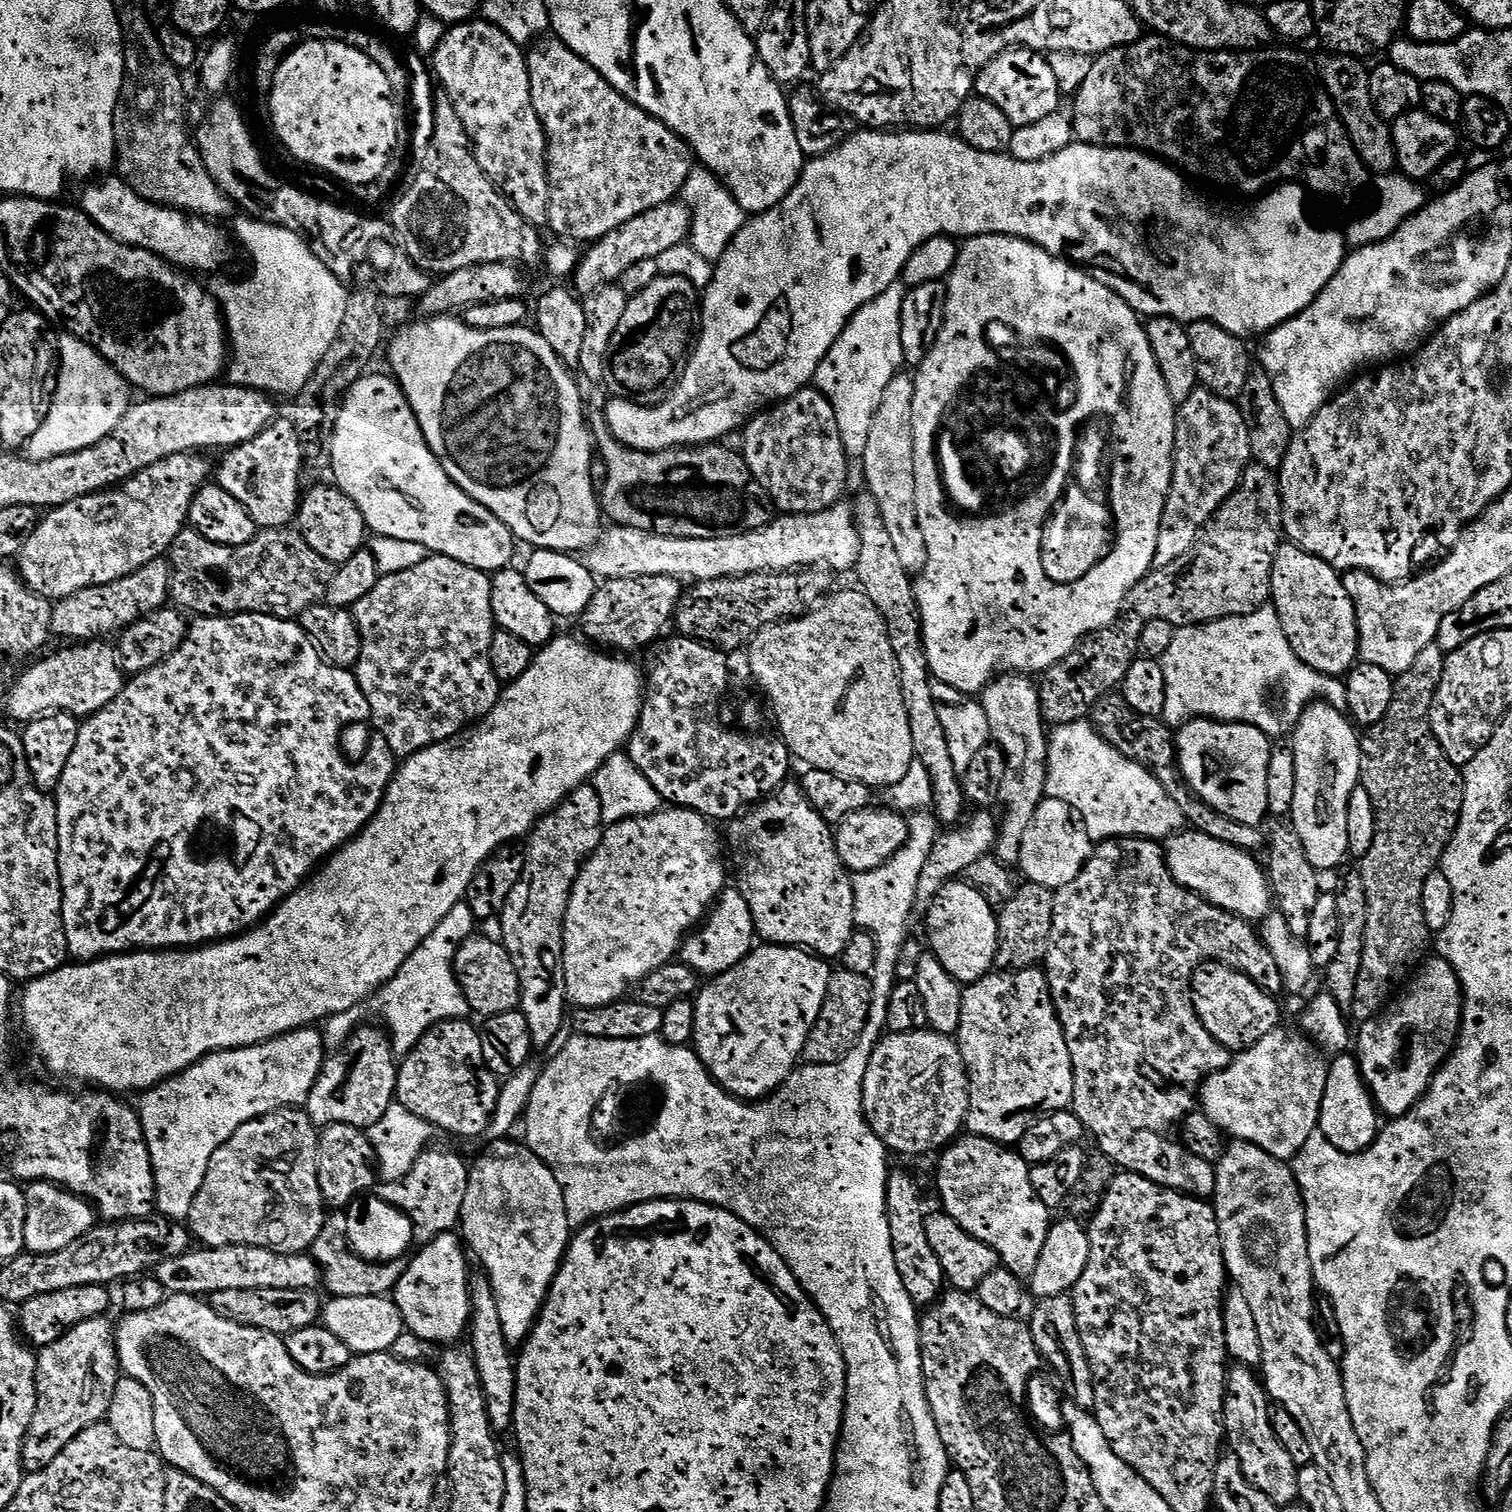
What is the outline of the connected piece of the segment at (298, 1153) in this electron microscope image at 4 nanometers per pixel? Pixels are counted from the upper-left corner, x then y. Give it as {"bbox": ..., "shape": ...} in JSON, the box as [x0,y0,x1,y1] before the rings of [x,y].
{"bbox":[217,1108,326,1254],"shape":[[[280,1108],[243,1123],[217,1152],[226,1152],[230,1164],[238,1160],[238,1170],[246,1168],[244,1180],[257,1180],[264,1188],[260,1220],[252,1228],[252,1240],[242,1245],[262,1247],[281,1254],[302,1254],[311,1249],[326,1219],[326,1205],[317,1180],[319,1131],[305,1109]]]}

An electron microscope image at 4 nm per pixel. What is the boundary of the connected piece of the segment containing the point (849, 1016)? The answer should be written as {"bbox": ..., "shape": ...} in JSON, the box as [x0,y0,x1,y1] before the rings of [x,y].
{"bbox":[804,970,872,1064],"shape":[[[860,970],[833,971],[828,978],[828,994],[823,1013],[808,1029],[808,1041],[804,1044],[804,1064],[839,1064],[855,1045],[864,1028],[871,1006],[872,981]]]}

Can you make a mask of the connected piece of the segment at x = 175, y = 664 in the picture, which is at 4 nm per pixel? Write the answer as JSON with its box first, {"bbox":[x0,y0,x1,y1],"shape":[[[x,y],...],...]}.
{"bbox":[54,613,398,961],"shape":[[[242,613],[205,616],[196,622],[192,629],[187,629],[184,641],[172,656],[148,672],[133,675],[112,701],[79,725],[73,752],[54,791],[62,918],[68,954],[73,961],[99,960],[137,950],[187,950],[247,932],[261,923],[285,896],[291,896],[305,883],[321,862],[368,827],[372,817],[380,811],[388,785],[397,771],[398,764],[388,743],[370,723],[372,710],[355,675],[347,668],[327,662],[315,641],[295,619]]]}

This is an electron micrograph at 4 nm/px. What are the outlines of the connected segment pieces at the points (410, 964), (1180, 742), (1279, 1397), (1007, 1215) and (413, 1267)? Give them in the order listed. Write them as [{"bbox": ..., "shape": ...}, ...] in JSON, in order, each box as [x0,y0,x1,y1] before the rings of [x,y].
[{"bbox":[371,903,476,1053],"shape":[[[467,903],[456,904],[425,943],[416,947],[395,975],[371,997],[372,1010],[388,1026],[387,1033],[399,1053],[410,1052],[433,1024],[444,1019],[459,1019],[469,1013],[468,1003],[455,979],[453,963],[461,943],[475,933],[474,927],[476,921]]]},{"bbox":[1174,718,1273,826],"shape":[[[1193,718],[1179,725],[1177,732],[1180,733],[1174,736],[1174,760],[1191,795],[1228,820],[1249,826],[1259,825],[1259,820],[1269,815],[1266,774],[1270,770],[1273,741],[1252,724],[1221,722],[1211,718]]]},{"bbox":[1255,1308,1369,1486],"shape":[[[1258,1308],[1255,1321],[1260,1321],[1258,1336],[1261,1338],[1261,1350],[1258,1353],[1258,1359],[1260,1359],[1260,1368],[1264,1371],[1262,1388],[1264,1386],[1269,1398],[1277,1400],[1296,1419],[1296,1424],[1300,1427],[1309,1450],[1312,1451],[1311,1459],[1316,1467],[1327,1476],[1332,1486],[1352,1486],[1354,1482],[1367,1482],[1369,1479],[1365,1468],[1364,1448],[1356,1434],[1357,1427],[1352,1422],[1347,1406],[1341,1365],[1335,1359],[1332,1361],[1331,1354],[1324,1349],[1324,1344],[1316,1333],[1313,1319],[1292,1316],[1290,1310],[1278,1310],[1274,1314],[1274,1312],[1266,1312]]]},{"bbox":[936,1138,1050,1278],"shape":[[[976,1138],[967,1139],[961,1144],[949,1143],[940,1152],[936,1188],[944,1199],[943,1211],[975,1240],[984,1236],[981,1242],[986,1247],[996,1244],[992,1251],[1005,1269],[1019,1278],[1031,1277],[1047,1238],[1050,1210],[1032,1188],[1030,1165],[1013,1151]]]},{"bbox":[392,1231,472,1346],"shape":[[[453,1231],[436,1236],[422,1247],[413,1259],[409,1259],[405,1274],[394,1287],[392,1304],[397,1315],[400,1314],[416,1337],[448,1346],[461,1336],[472,1312],[466,1262],[468,1256],[461,1239]]]}]

